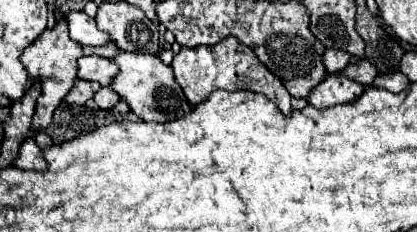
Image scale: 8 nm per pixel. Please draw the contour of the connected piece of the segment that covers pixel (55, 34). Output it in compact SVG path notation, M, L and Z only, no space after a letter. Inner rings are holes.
M64 21L58 23L54 29L46 29L30 47L24 49L20 61L26 65L26 71L30 75L26 89L30 89L34 83L40 83L40 87L42 87L42 93L40 93L38 105L36 105L36 113L32 119L32 131L34 133L44 131L50 125L56 107L66 97L66 93L72 89L72 85L76 81L78 57L82 57L82 45L68 37L68 27Z

